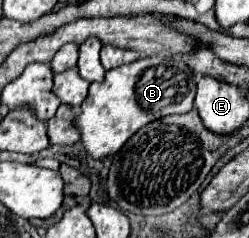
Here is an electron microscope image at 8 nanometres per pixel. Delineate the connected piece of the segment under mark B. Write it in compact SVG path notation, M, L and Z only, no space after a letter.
M168 56L138 58L126 66L108 70L104 82L90 84L80 114L74 118L74 128L80 132L86 154L94 160L112 156L148 122L168 114L190 112L196 96L196 82L196 74L182 60Z

